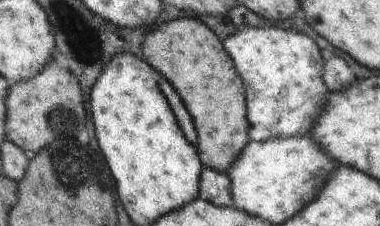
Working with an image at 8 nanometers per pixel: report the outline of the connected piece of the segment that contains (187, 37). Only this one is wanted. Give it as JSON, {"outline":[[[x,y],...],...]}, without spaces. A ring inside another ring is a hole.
{"outline":[[[180,18],[163,23],[154,31],[150,31],[143,39],[142,51],[146,61],[158,73],[162,73],[167,81],[170,81],[170,85],[178,91],[188,113],[192,115],[194,127],[198,131],[196,149],[203,167],[227,172],[250,139],[246,121],[244,85],[238,71],[234,69],[232,59],[224,51],[220,39],[204,23],[195,19]],[[208,139],[222,139],[222,141],[214,141],[212,145],[218,147],[210,149],[206,147]]]}

